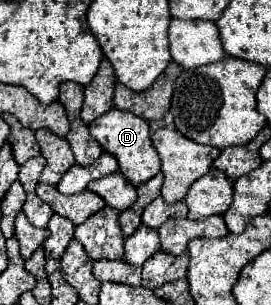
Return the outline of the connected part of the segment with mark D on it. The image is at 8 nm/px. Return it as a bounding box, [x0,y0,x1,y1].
[90,109,160,185]

